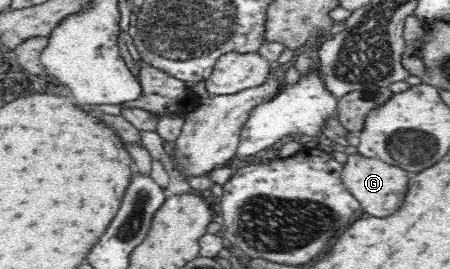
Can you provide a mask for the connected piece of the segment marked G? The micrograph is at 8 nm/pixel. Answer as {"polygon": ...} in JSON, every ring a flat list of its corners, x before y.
{"polygon":[[360,153,347,157,347,162,343,164,343,171,341,171,341,180,344,181,345,187,353,194,353,197,359,200,363,211,375,217,387,217,395,209,399,209,409,189,407,187,409,179,403,169,397,169,389,162,379,158,365,157]]}

